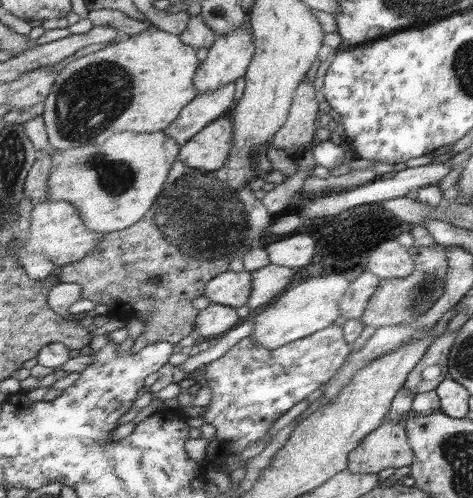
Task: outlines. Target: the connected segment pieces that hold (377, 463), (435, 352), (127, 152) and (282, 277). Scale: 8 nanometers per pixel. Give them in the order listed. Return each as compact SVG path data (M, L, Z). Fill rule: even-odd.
M384 422L351 452L347 469L354 474L385 475L414 462L415 452L408 443L408 432L404 424Z
M446 330L431 344L415 370L408 375L404 387L414 394L430 392L449 376L448 355L456 340L456 331Z
M163 131L145 134L134 132L120 132L110 136L106 143L99 146L78 146L67 150L54 150L51 154L51 167L47 179L47 199L50 202L64 201L75 205L84 224L94 232L102 232L107 235L116 230L132 227L138 223L148 211L152 204L159 199L171 172L170 166L178 160L178 150L181 146L176 140L169 138Z
M268 264L265 268L252 273L251 296L247 305L252 313L258 311L258 306L264 306L274 301L278 294L286 290L292 282L294 268L285 268Z

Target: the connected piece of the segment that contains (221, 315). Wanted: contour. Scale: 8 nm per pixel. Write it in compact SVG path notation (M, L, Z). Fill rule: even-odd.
M210 303L208 307L199 310L195 330L200 336L216 336L227 333L241 320L234 307Z

